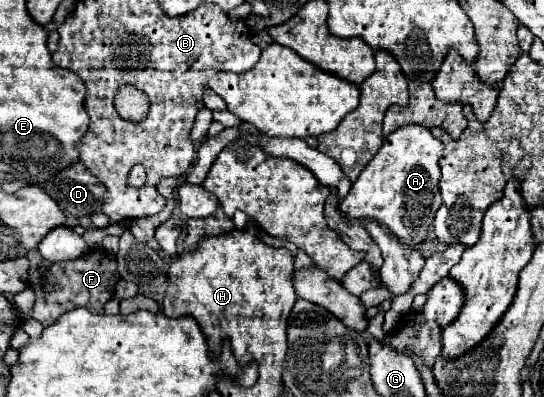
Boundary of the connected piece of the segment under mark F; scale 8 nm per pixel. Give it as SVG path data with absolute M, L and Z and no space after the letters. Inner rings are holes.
M90 248L86 254L82 254L76 260L68 260L68 262L46 262L42 260L40 252L26 252L28 260L30 260L30 288L36 294L34 300L34 308L32 308L32 318L36 318L42 326L50 326L56 322L56 318L60 318L64 312L68 312L70 308L88 308L94 314L100 314L104 304L114 296L114 288L116 282L120 280L118 274L118 262L114 256L108 254L108 250L100 248Z

